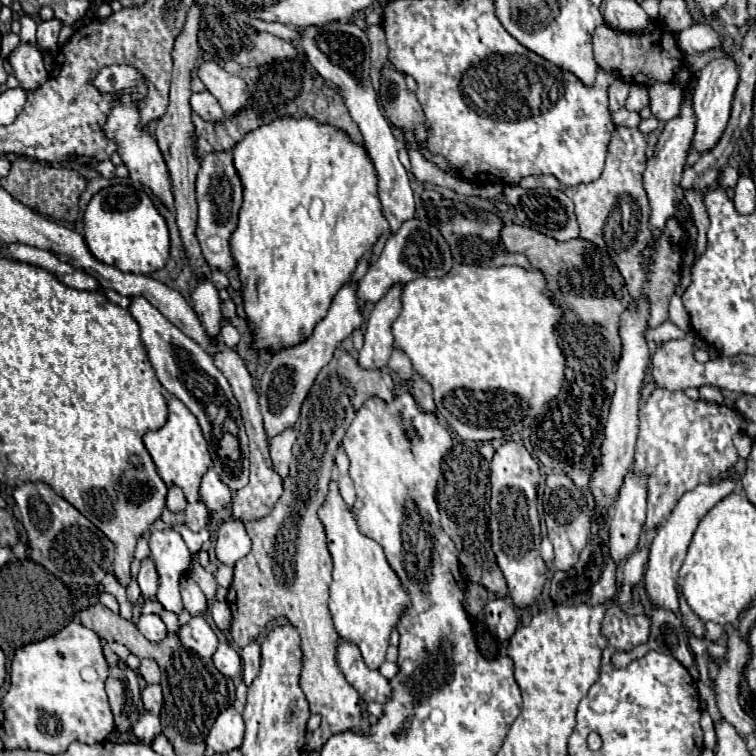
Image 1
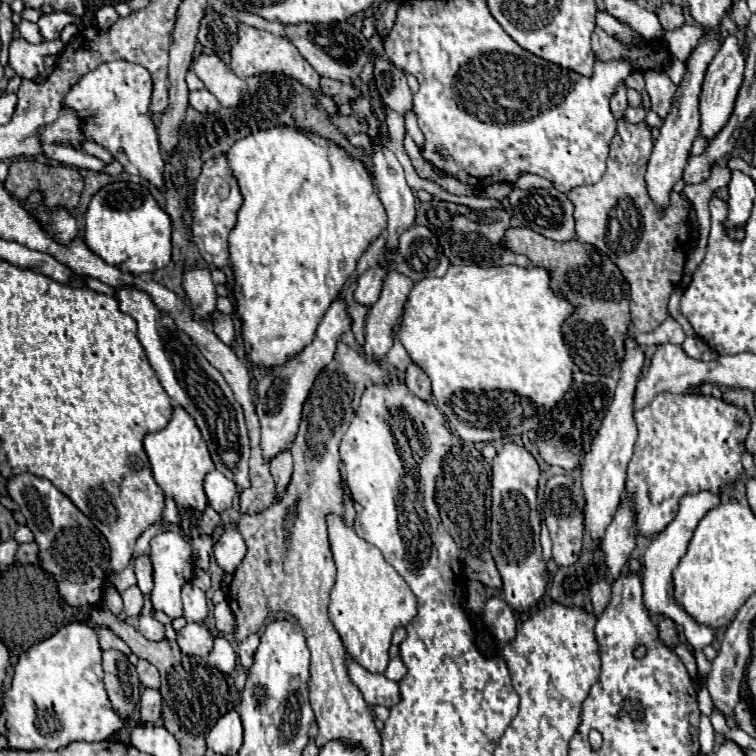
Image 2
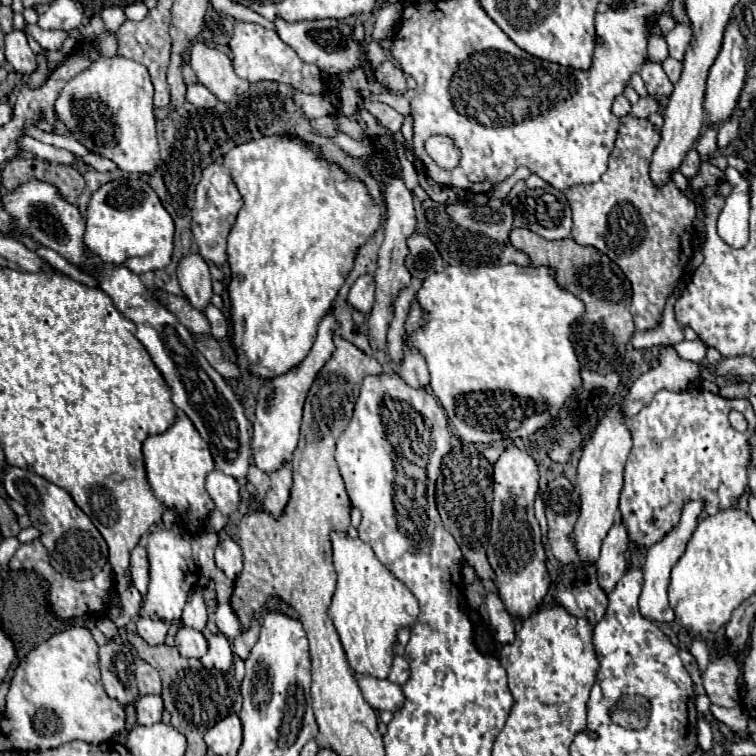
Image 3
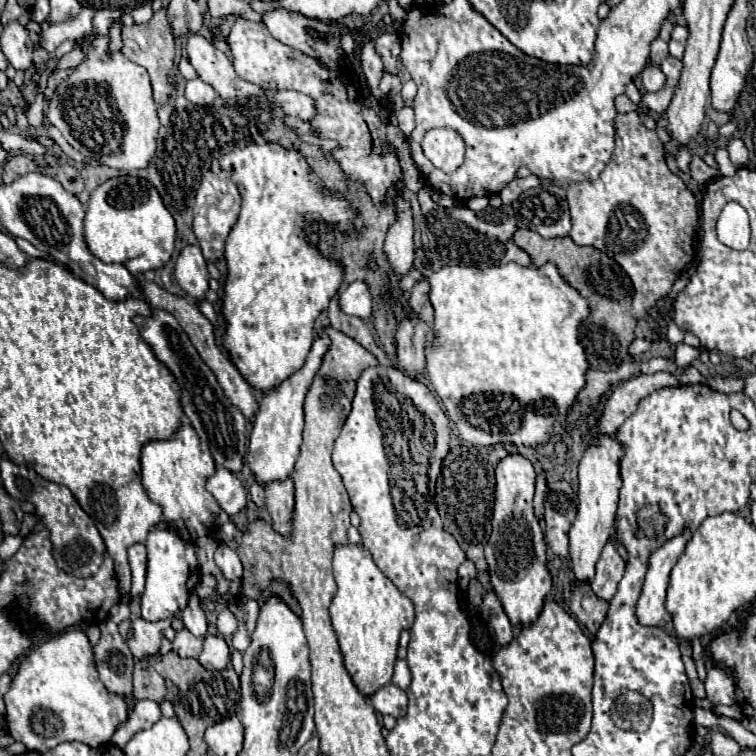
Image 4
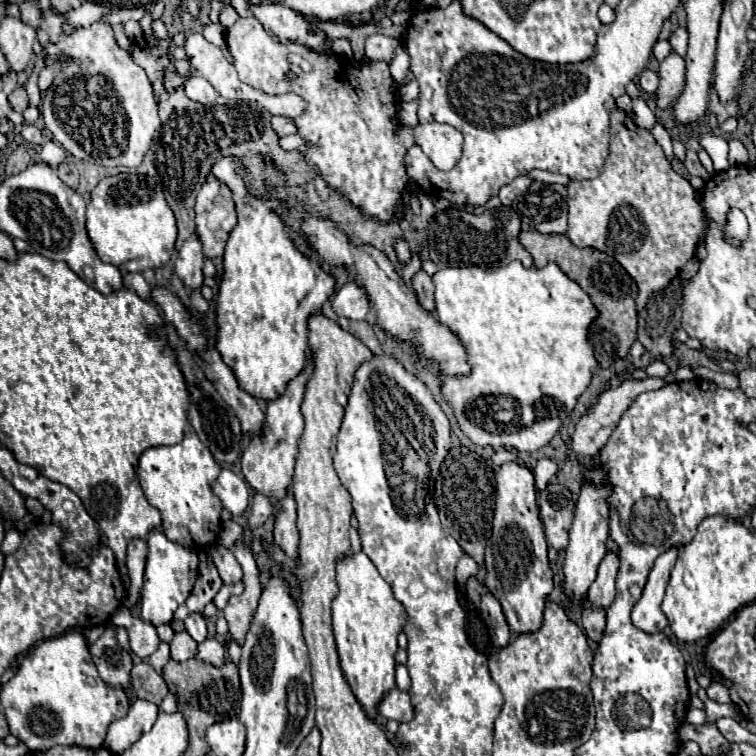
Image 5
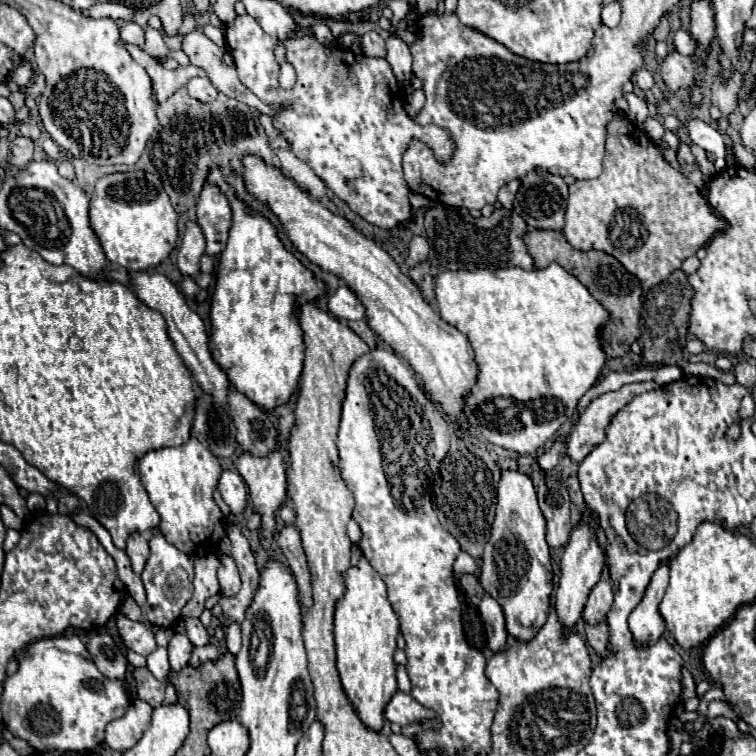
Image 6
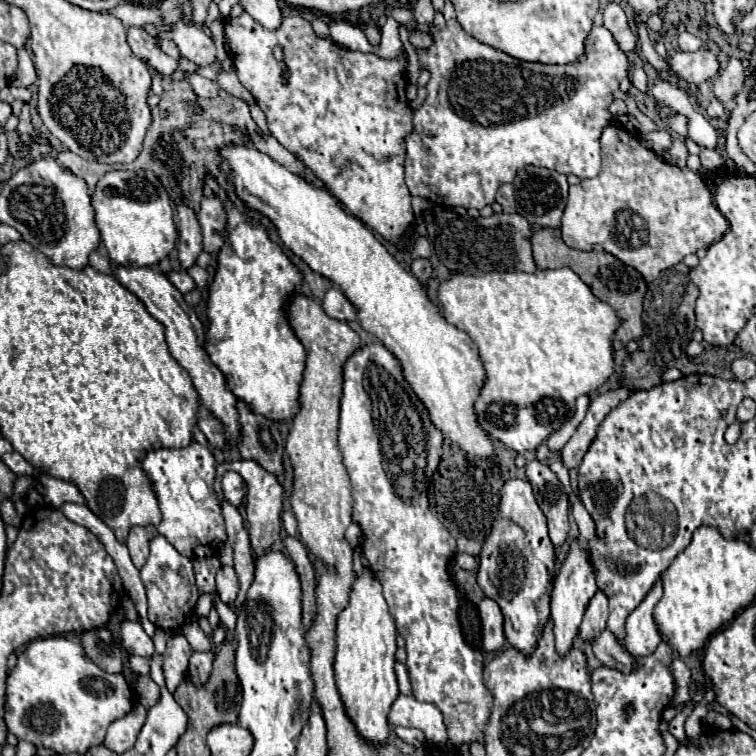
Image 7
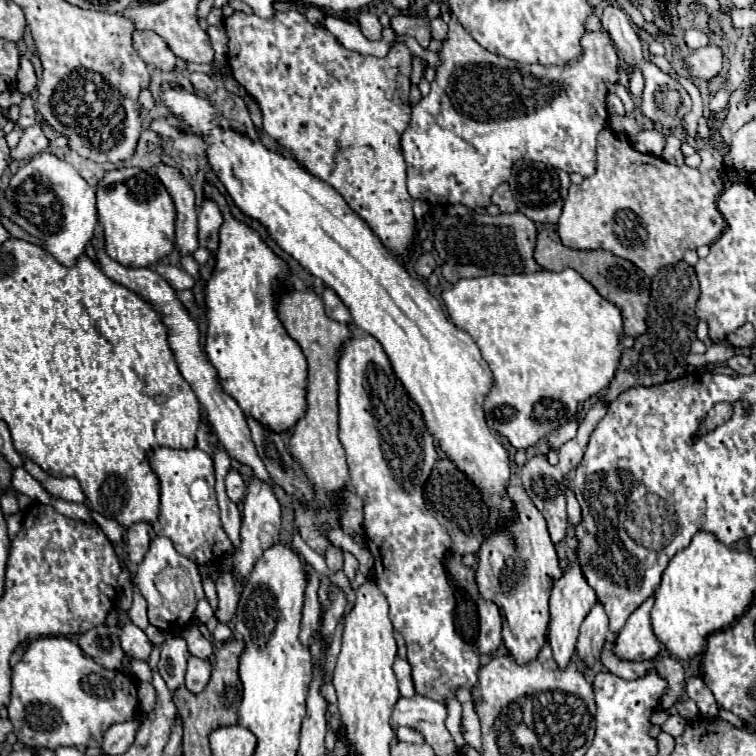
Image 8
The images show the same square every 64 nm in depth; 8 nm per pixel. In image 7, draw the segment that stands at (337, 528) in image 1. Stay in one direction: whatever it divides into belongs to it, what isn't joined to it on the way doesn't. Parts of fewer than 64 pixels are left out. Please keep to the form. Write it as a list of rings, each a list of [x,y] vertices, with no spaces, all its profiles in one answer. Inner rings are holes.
[[[364,566],[362,574],[354,578],[348,598],[348,606],[338,614],[336,622],[336,686],[360,736],[372,744],[384,744],[390,732],[388,710],[400,694],[394,674],[396,624],[388,612],[380,580],[370,568]]]

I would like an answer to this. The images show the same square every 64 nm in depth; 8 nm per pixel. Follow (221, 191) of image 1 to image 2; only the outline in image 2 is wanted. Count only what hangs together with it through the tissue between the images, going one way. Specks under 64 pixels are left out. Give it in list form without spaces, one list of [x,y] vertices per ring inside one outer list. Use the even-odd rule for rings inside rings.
[[[220,154],[216,158],[210,158],[204,162],[202,172],[196,180],[196,192],[194,192],[194,222],[192,222],[192,234],[194,242],[200,248],[200,256],[216,268],[226,268],[230,264],[228,258],[228,244],[226,238],[230,230],[236,226],[236,212],[242,206],[242,194],[238,190],[238,182],[228,168],[226,154]]]

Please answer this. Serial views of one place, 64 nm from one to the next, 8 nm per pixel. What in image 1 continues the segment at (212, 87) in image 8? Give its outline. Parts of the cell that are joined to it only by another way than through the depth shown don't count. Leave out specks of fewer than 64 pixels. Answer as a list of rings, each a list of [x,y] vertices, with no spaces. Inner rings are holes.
[[[206,90],[200,94],[192,94],[192,110],[204,118],[206,122],[220,122],[220,118],[224,118],[224,112],[218,104],[218,100]]]

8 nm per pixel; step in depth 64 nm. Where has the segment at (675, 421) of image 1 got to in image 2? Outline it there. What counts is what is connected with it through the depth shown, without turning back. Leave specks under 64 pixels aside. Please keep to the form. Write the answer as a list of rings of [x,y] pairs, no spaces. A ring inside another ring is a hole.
[[[660,392],[646,408],[640,408],[634,414],[638,422],[638,440],[634,446],[634,456],[628,466],[626,494],[634,500],[638,510],[636,530],[644,536],[654,538],[660,534],[676,516],[678,502],[686,494],[696,494],[700,490],[720,492],[724,486],[734,482],[742,472],[742,442],[750,432],[748,414],[724,400],[714,396],[692,396],[692,394],[670,394]]]

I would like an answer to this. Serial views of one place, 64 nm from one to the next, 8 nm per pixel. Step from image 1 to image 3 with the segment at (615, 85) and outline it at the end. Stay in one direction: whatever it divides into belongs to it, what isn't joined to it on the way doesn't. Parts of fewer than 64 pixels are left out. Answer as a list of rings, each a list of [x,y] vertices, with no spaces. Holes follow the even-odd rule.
[[[622,94],[616,96],[616,100],[614,100],[614,104],[612,104],[612,112],[614,112],[614,116],[618,116],[618,118],[626,116],[626,114],[630,112],[630,102],[628,102]]]

